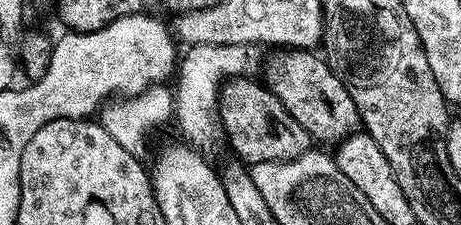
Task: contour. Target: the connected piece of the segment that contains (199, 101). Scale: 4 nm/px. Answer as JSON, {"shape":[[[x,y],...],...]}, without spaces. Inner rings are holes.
{"shape":[[[187,46],[185,52],[187,55],[182,55],[181,61],[177,66],[177,79],[179,78],[179,83],[173,86],[174,93],[174,121],[179,121],[179,130],[183,133],[182,141],[184,143],[190,144],[192,147],[201,148],[199,146],[207,146],[211,141],[215,138],[215,130],[217,134],[217,107],[219,105],[219,91],[224,82],[238,78],[240,76],[246,75],[248,73],[247,70],[247,53],[249,53],[248,47],[245,46]]]}

